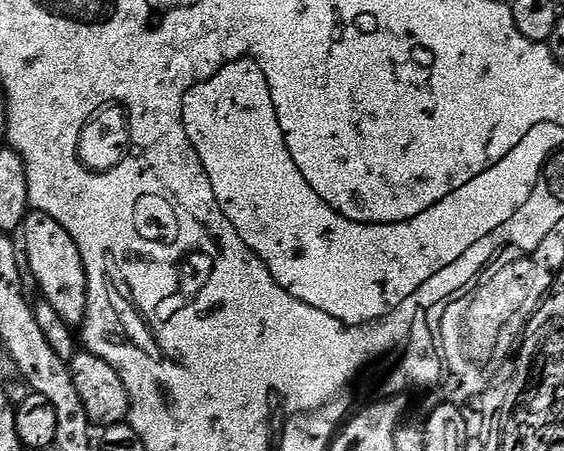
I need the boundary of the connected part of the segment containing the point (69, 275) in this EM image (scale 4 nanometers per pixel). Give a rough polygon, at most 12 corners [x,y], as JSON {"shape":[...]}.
{"shape":[[32,210],[30,279],[67,324],[87,313],[87,267],[69,230]]}

